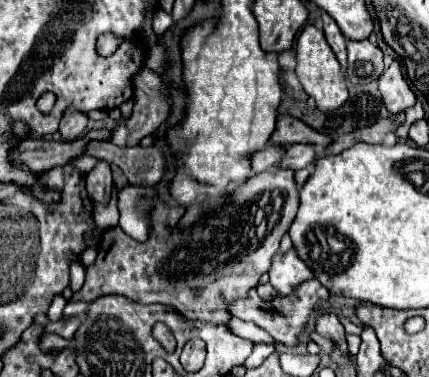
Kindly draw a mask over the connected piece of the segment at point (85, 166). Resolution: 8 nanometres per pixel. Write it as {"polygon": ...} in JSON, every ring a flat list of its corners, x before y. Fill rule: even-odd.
{"polygon":[[85,154,73,160,71,164,78,168,81,172,87,174,94,168,97,162,98,162,97,158]]}

